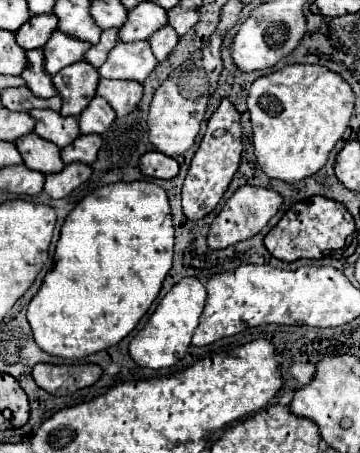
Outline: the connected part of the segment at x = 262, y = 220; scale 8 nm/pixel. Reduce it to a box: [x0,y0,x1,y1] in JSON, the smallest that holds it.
[208,186,284,250]

